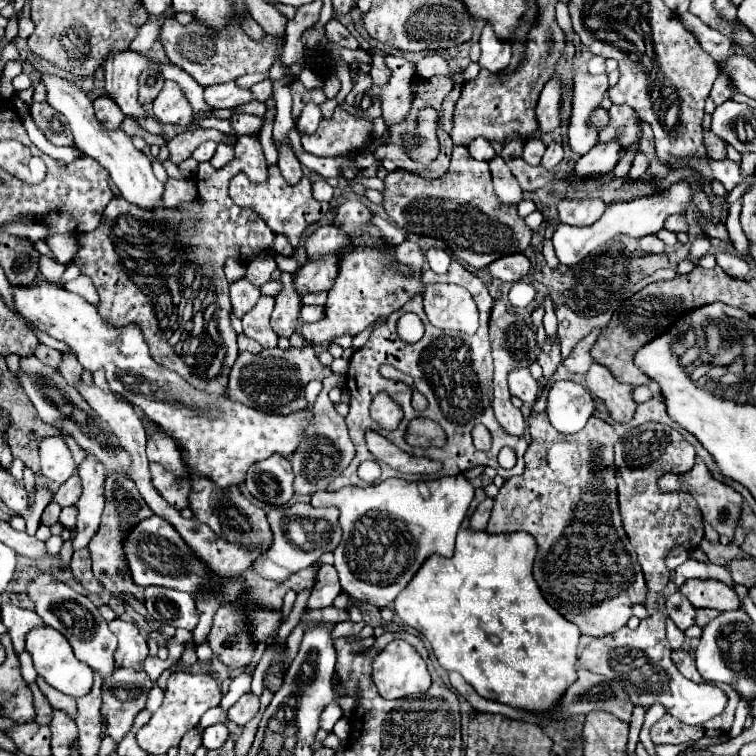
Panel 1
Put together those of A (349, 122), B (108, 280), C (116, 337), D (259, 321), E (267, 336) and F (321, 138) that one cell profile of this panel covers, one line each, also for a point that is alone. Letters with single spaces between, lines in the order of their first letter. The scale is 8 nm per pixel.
A F
B
C
D E

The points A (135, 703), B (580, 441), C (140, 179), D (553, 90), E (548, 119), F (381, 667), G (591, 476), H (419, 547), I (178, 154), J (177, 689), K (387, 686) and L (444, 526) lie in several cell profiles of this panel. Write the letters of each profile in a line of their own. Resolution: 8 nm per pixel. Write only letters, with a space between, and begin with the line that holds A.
A
B G
C
D E
F K
H L
I
J

